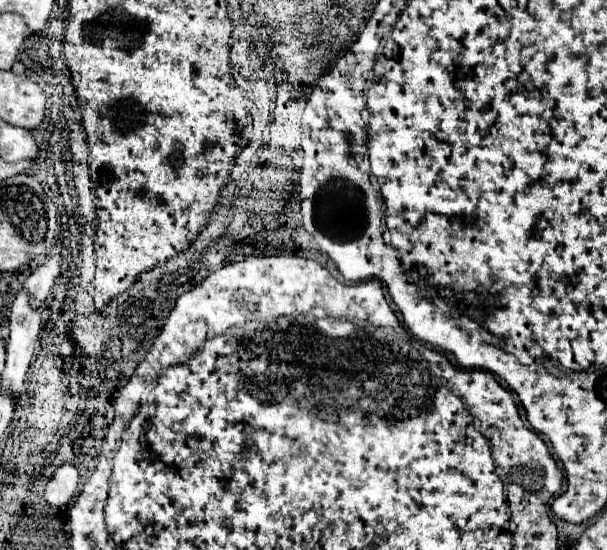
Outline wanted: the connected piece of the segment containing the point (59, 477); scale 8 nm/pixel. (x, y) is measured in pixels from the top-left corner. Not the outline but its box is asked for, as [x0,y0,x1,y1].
[46,462,78,508]

